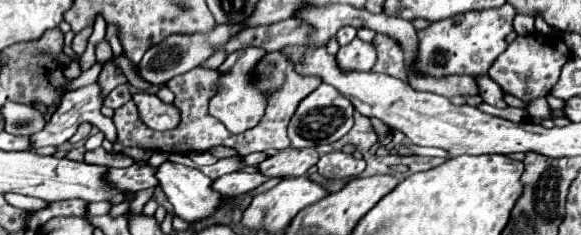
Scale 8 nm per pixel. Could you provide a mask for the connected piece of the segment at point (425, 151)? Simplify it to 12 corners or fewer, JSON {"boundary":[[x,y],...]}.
{"boundary":[[408,145],[420,156],[444,157],[450,155],[444,149]]}

